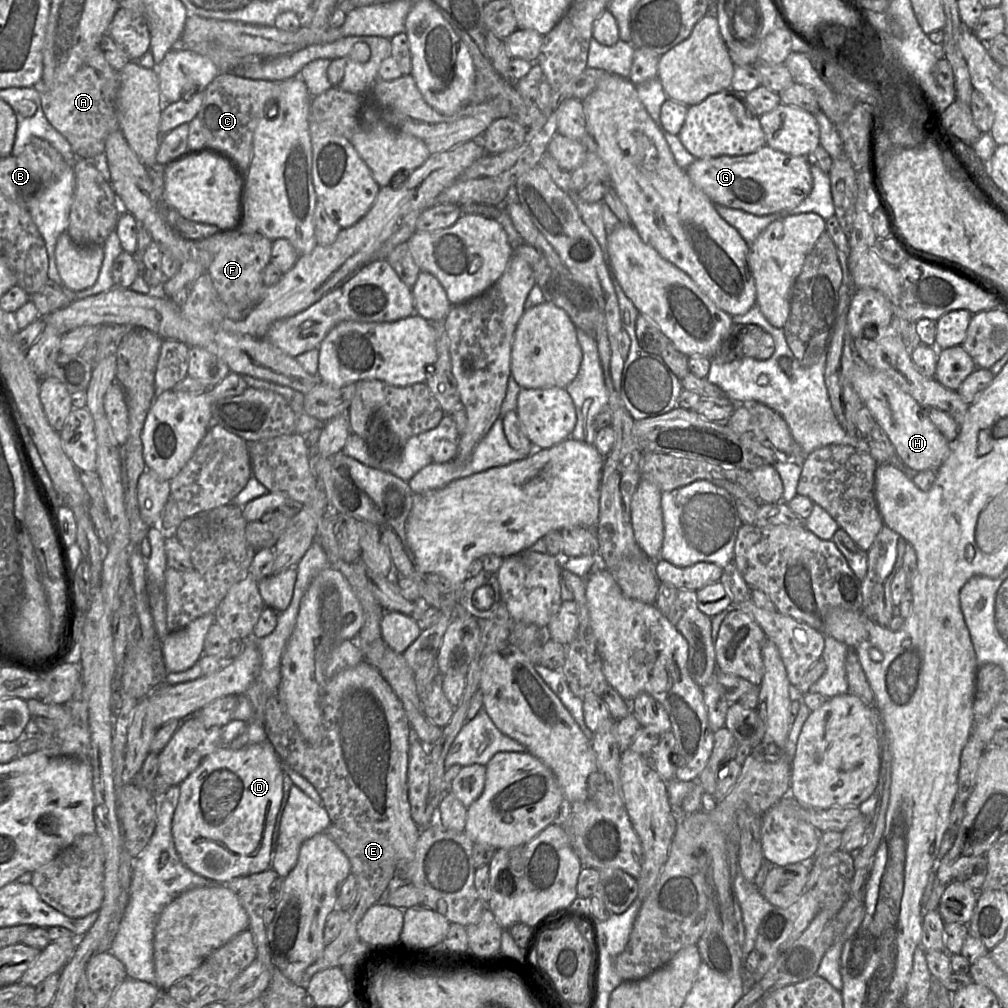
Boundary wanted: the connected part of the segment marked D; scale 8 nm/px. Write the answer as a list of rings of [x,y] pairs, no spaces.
[[[268,739],[237,750],[224,745],[205,757],[179,786],[172,835],[182,862],[194,873],[218,883],[270,868],[273,831],[283,796],[283,773],[284,766]]]

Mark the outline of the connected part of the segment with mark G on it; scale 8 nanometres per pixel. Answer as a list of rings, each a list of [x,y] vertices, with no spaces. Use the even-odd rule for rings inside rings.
[[[765,144],[756,152],[739,156],[718,156],[695,159],[686,173],[693,184],[705,193],[714,204],[741,209],[754,215],[768,215],[797,207],[811,192],[813,179],[810,161],[805,156],[792,156]]]

